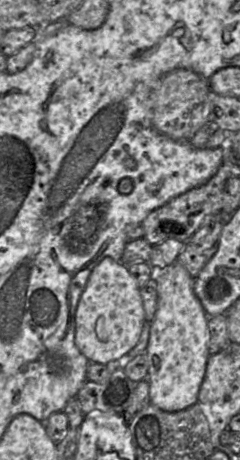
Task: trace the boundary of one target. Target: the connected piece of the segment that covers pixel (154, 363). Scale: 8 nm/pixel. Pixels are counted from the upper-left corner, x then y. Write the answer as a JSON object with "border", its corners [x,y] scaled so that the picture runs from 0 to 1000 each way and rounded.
{"border":[[[717,572],[646,611],[658,661],[608,757],[625,878],[692,896],[733,896],[825,876],[875,774],[867,687],[813,641],[808,604],[758,576]]]}

